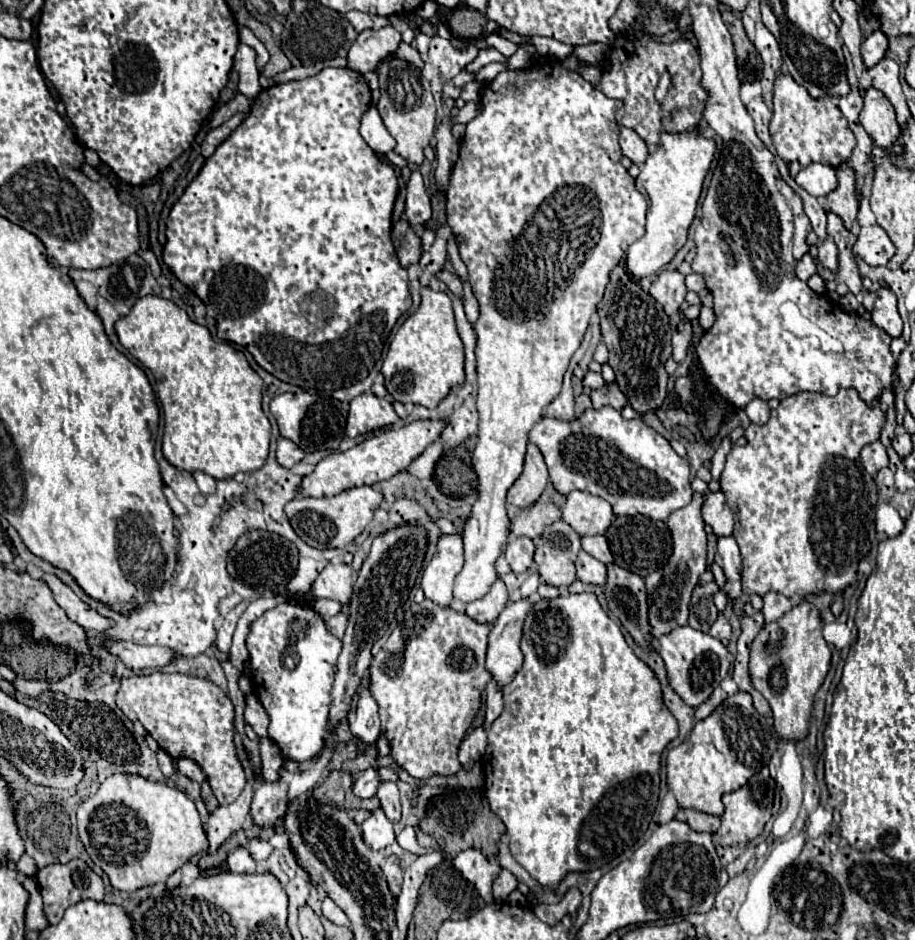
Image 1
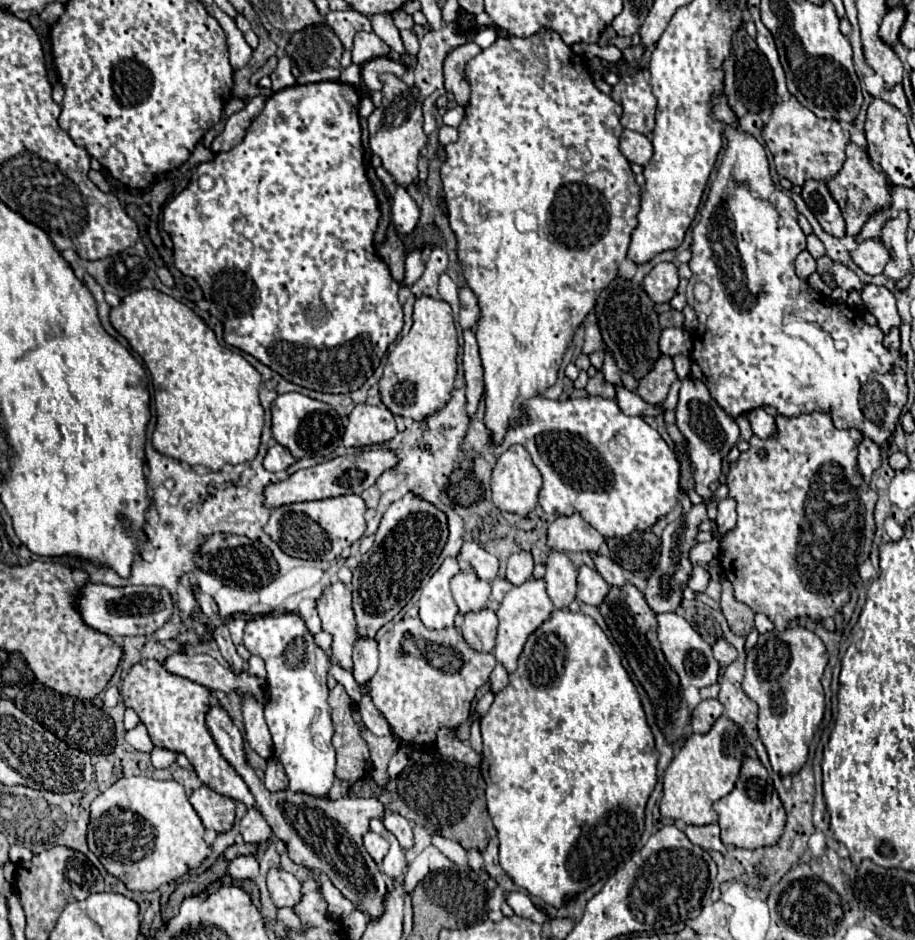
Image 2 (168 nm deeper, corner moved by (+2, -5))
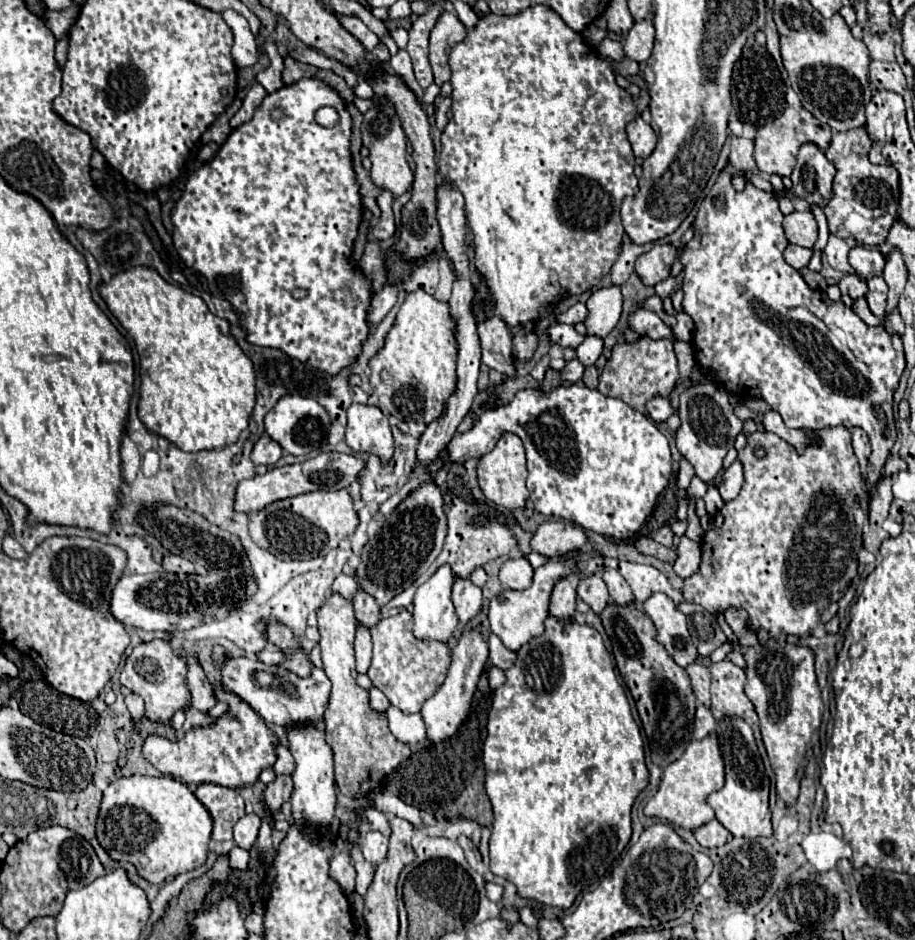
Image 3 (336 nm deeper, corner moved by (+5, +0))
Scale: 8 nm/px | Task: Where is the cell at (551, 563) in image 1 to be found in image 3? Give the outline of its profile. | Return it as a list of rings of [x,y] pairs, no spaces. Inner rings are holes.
[[[564,577],[556,583],[550,599],[550,615],[568,623],[574,619],[576,613],[576,589],[572,583]]]

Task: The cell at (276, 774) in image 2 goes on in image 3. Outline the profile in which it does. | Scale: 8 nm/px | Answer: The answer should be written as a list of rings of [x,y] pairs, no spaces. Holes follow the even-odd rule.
[[[280,775],[280,777],[276,777],[276,781],[272,781],[266,787],[264,803],[270,809],[270,813],[276,813],[290,799],[290,795],[292,795],[292,777],[290,775]]]

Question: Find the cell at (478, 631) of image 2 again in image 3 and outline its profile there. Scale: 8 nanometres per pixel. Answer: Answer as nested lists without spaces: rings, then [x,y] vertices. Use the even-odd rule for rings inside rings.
[[[480,625],[478,629],[472,629],[468,633],[464,633],[458,643],[452,649],[452,663],[446,675],[446,681],[440,685],[440,689],[422,705],[422,719],[426,723],[426,737],[432,743],[438,743],[442,739],[448,739],[450,735],[454,735],[454,731],[458,731],[458,727],[462,725],[462,721],[466,719],[468,711],[470,711],[470,701],[472,701],[472,693],[476,689],[478,677],[484,669],[484,663],[488,659],[488,647],[486,647],[486,635],[488,631]]]

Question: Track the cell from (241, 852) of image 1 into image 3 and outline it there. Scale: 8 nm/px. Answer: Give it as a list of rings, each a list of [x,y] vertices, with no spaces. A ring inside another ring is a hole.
[[[232,847],[228,851],[228,859],[230,859],[230,867],[232,869],[246,869],[246,865],[248,865],[248,851],[244,851],[240,847]]]

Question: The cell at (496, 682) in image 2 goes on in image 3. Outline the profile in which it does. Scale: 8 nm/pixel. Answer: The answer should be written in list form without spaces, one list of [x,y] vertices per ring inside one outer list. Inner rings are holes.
[[[490,633],[490,637],[488,637],[488,647],[490,647],[490,661],[492,661],[492,665],[496,665],[496,667],[500,667],[500,669],[504,669],[504,671],[514,665],[514,661],[516,661],[516,651],[510,651],[508,647],[504,647],[498,635]]]

